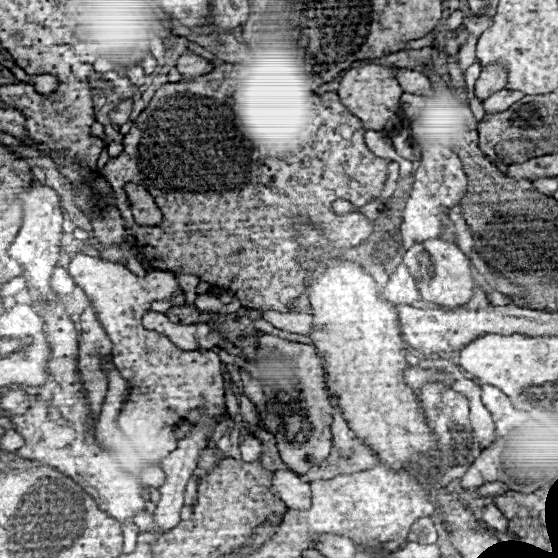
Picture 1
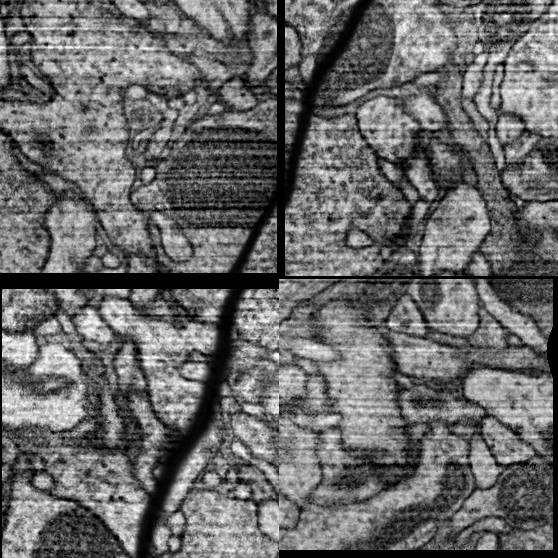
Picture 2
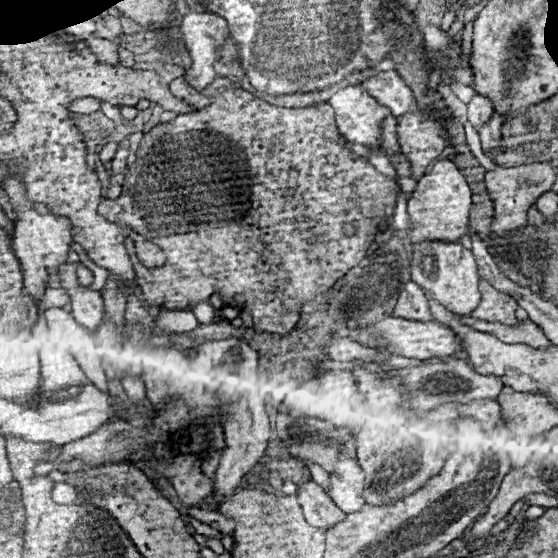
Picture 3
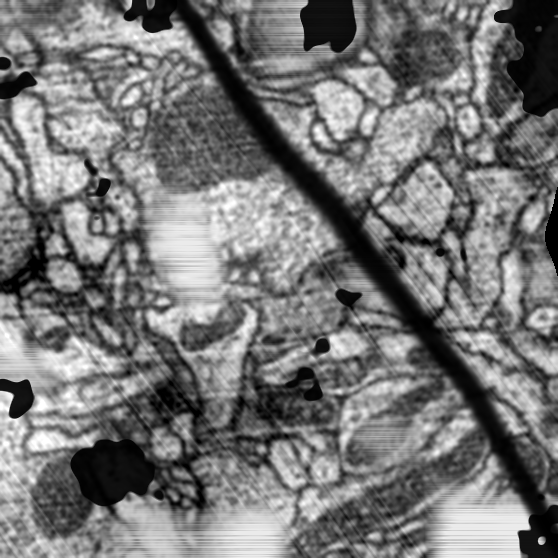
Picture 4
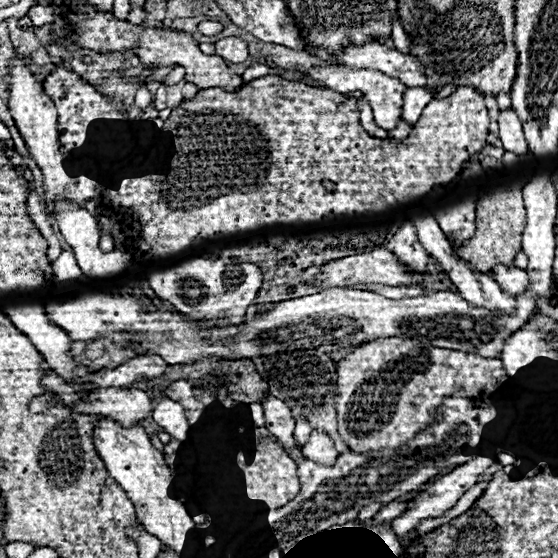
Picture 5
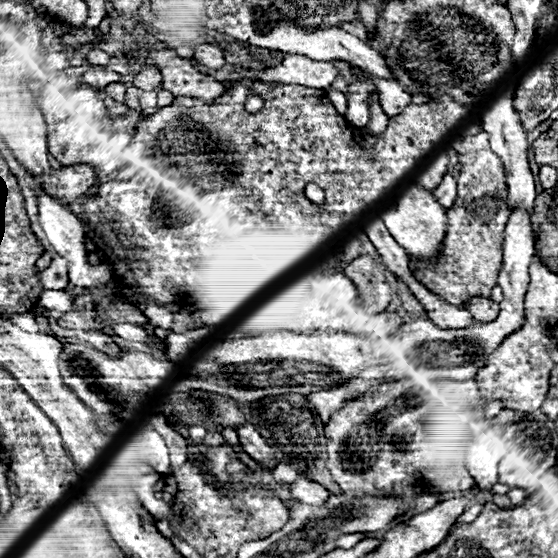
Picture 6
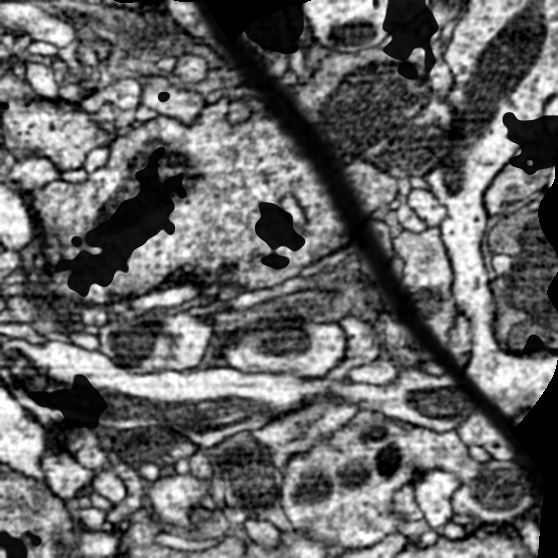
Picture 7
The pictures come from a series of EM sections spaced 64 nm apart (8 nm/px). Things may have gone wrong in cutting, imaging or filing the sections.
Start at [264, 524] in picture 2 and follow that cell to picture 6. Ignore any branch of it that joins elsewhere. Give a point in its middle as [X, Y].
[255, 445]

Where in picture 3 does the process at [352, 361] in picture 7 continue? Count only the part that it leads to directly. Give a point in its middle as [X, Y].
[412, 304]

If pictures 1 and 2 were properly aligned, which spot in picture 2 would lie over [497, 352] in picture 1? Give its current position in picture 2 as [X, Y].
[502, 388]

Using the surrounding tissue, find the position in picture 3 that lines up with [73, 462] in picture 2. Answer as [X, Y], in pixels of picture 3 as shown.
[83, 469]

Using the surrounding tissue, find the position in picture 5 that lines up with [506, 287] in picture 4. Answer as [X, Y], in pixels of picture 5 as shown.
[532, 219]

